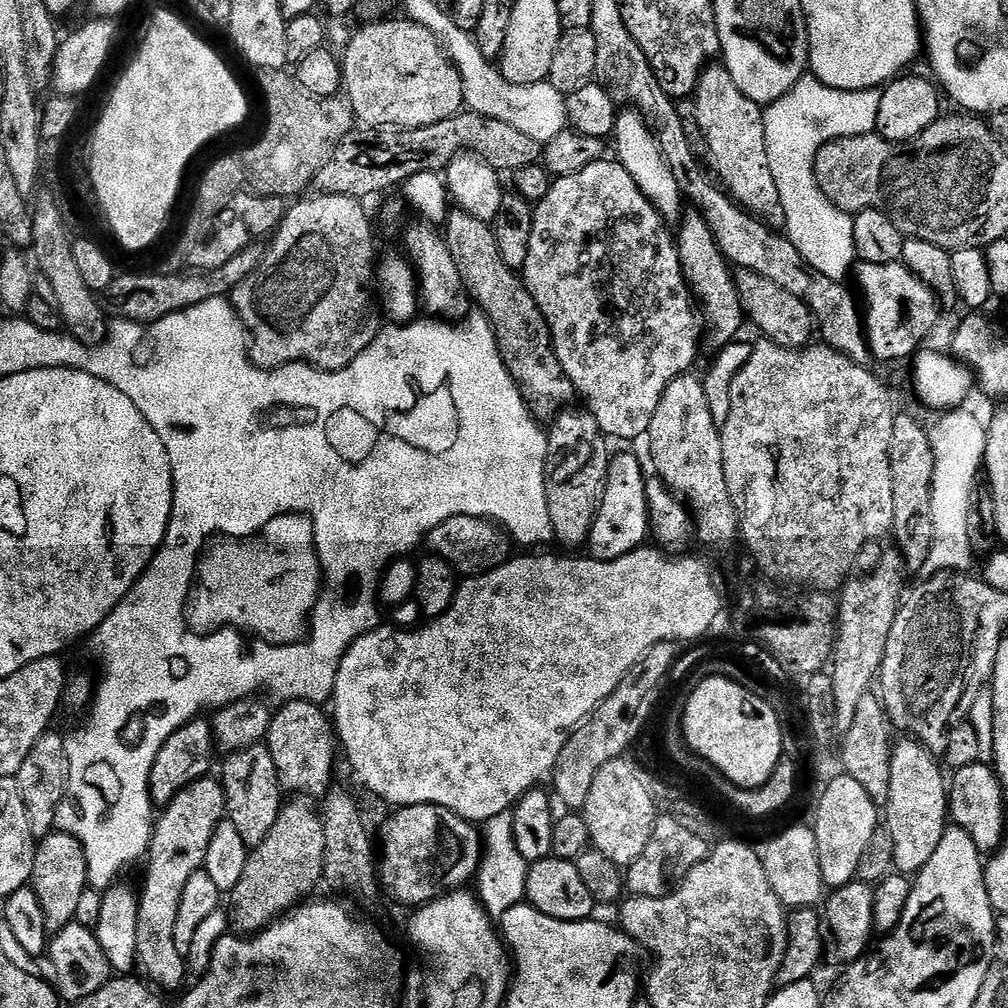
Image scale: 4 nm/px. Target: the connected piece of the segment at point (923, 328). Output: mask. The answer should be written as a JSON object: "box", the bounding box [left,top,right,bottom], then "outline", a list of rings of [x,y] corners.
{"box":[854,262,938,360],"outline":[[[903,262],[861,263],[855,269],[854,278],[855,276],[860,283],[862,323],[869,353],[880,360],[904,360],[907,356],[915,357],[921,347],[919,344],[931,334],[932,327],[936,324],[936,306],[938,307],[936,293]]]}

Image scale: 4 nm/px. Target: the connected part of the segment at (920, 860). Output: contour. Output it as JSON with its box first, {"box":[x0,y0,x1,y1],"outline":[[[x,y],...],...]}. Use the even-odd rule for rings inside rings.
{"box":[886,738,950,874],"outline":[[[904,738],[900,745],[897,743],[891,749],[891,760],[886,769],[886,775],[888,775],[886,824],[888,820],[888,832],[892,835],[892,856],[896,859],[895,871],[900,874],[920,872],[926,866],[926,862],[930,862],[930,858],[934,858],[934,850],[940,848],[944,829],[950,824],[946,776],[940,773],[936,760],[937,757],[915,738]]]}

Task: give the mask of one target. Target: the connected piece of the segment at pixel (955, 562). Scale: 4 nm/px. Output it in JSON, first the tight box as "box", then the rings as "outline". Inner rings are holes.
{"box":[920,410,986,579],"outline":[[[948,410],[936,425],[928,428],[930,446],[934,450],[934,478],[931,494],[931,546],[930,554],[920,574],[923,579],[942,572],[967,573],[972,564],[970,544],[971,496],[974,492],[976,475],[981,475],[986,450],[985,421],[979,420],[972,412]]]}

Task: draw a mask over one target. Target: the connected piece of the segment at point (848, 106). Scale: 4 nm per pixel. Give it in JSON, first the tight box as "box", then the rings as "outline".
{"box":[763,78,882,283],"outline":[[[805,78],[799,80],[785,96],[778,98],[763,109],[766,154],[770,162],[770,172],[774,177],[774,182],[777,183],[779,201],[782,202],[787,238],[819,273],[840,283],[849,277],[857,259],[853,230],[854,218],[834,206],[825,197],[825,192],[821,190],[821,187],[817,185],[817,154],[818,150],[824,144],[830,143],[831,140],[875,133],[878,122],[878,106],[882,106],[880,93],[880,88],[867,88],[857,92],[838,90],[826,86],[815,78]]]}

